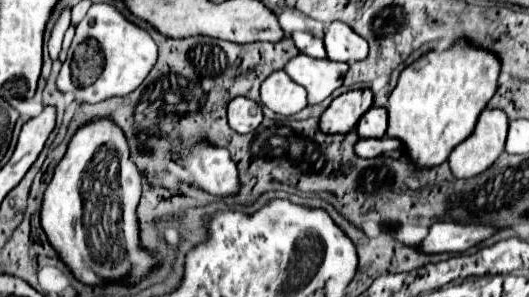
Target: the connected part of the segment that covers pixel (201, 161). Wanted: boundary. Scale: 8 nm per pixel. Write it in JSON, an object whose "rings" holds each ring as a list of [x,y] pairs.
{"rings":[[[202,142],[186,156],[188,160],[182,160],[180,164],[184,170],[188,170],[198,188],[218,198],[236,196],[240,192],[242,184],[228,150],[212,148],[210,144]]]}

